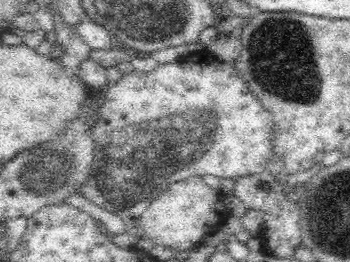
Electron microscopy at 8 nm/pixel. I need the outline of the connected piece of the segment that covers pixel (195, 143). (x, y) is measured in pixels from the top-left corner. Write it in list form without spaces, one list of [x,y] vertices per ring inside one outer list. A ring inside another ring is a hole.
[[[206,48],[176,61],[159,64],[152,71],[134,70],[107,87],[92,132],[96,139],[93,162],[86,185],[80,187],[80,194],[97,207],[118,215],[130,235],[143,238],[142,213],[173,183],[190,176],[202,178],[203,175],[215,175],[223,183],[232,183],[237,177],[266,170],[273,155],[273,129],[270,112],[255,98],[236,69],[214,59]]]

